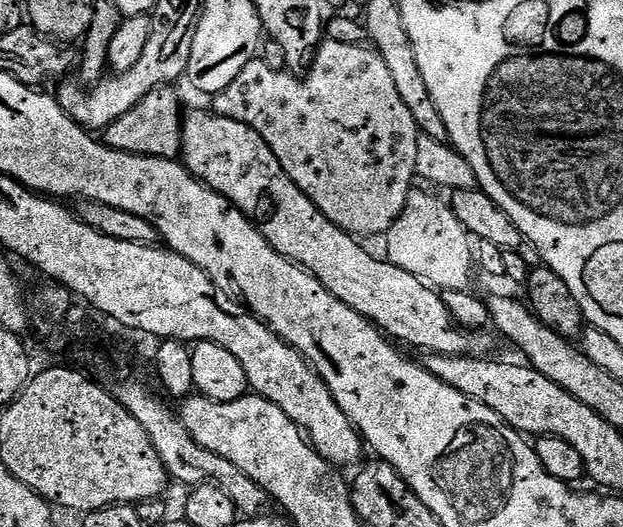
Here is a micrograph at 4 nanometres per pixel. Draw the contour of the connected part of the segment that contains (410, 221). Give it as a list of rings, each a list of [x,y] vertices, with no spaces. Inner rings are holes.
[[[414,187],[407,197],[407,205],[385,232],[386,259],[396,268],[405,269],[438,291],[468,291],[475,260],[470,251],[469,234],[451,206]]]

